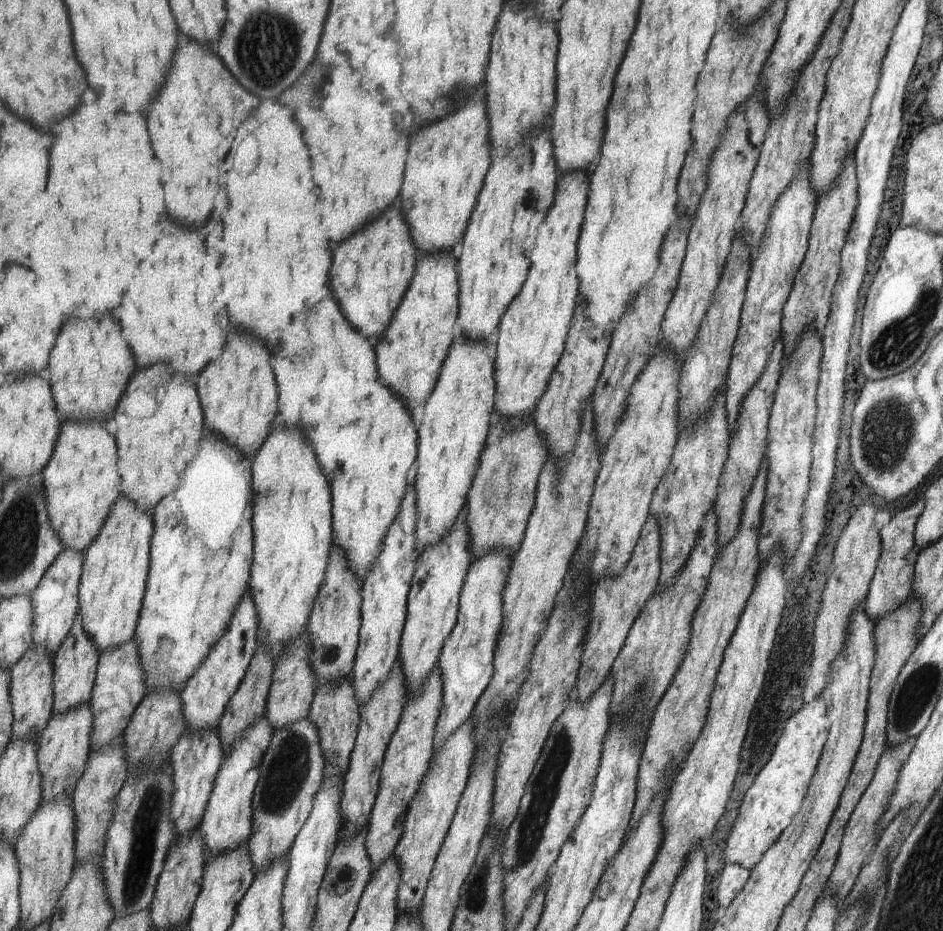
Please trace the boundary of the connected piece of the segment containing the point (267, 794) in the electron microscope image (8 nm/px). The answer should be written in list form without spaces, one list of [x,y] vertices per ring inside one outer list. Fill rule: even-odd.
[[[311,719],[291,722],[283,730],[274,733],[272,745],[260,763],[260,780],[253,797],[253,832],[248,843],[255,878],[261,872],[269,872],[277,860],[289,860],[293,844],[307,824],[315,797],[321,790],[325,762],[327,760],[321,748],[321,736]]]

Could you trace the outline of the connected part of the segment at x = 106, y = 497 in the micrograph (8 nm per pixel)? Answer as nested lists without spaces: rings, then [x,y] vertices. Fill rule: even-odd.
[[[65,420],[53,458],[44,470],[49,518],[59,540],[65,544],[65,550],[73,548],[77,552],[86,553],[101,534],[113,504],[123,495],[119,488],[121,476],[117,452],[119,446],[115,436],[111,436],[103,422]]]

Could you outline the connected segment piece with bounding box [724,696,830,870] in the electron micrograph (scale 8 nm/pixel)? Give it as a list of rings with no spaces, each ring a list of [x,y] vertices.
[[[820,696],[802,705],[783,724],[782,733],[775,742],[769,760],[757,772],[755,780],[740,801],[724,848],[726,863],[739,864],[745,870],[751,870],[785,827],[791,824],[791,819],[801,808],[801,800],[818,766],[821,751],[825,748],[829,725],[825,703]]]

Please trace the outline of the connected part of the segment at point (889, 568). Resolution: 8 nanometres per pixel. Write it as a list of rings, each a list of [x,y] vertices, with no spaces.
[[[917,500],[911,506],[907,506],[907,508],[897,512],[895,516],[891,516],[888,524],[878,530],[881,554],[877,559],[875,572],[873,572],[873,576],[869,581],[862,608],[865,616],[871,622],[877,622],[881,616],[893,612],[909,597],[914,566],[918,555],[918,550],[913,544],[914,526],[917,517],[923,510],[923,506],[923,500]]]

